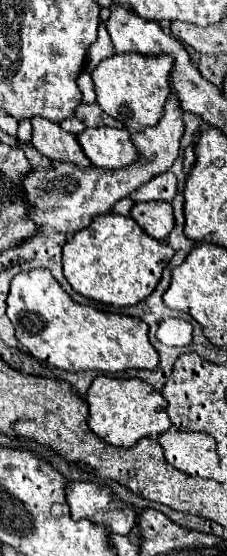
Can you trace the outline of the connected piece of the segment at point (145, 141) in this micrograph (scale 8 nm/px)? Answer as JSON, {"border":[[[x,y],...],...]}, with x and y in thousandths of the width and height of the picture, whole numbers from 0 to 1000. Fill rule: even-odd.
{"border":[[[767,173],[722,191],[722,209],[696,227],[643,230],[634,237],[581,241],[581,259],[599,263],[617,284],[581,299],[529,306],[441,306],[432,299],[352,302],[317,291],[229,291],[203,302],[132,306],[106,313],[106,342],[115,342],[115,367],[123,367],[123,392],[159,403],[159,421],[185,421],[194,410],[229,410],[291,424],[379,410],[414,388],[467,385],[493,371],[555,356],[581,342],[617,338],[661,320],[749,306],[784,281],[793,245],[811,237],[811,219],[793,205],[784,176]]]}

